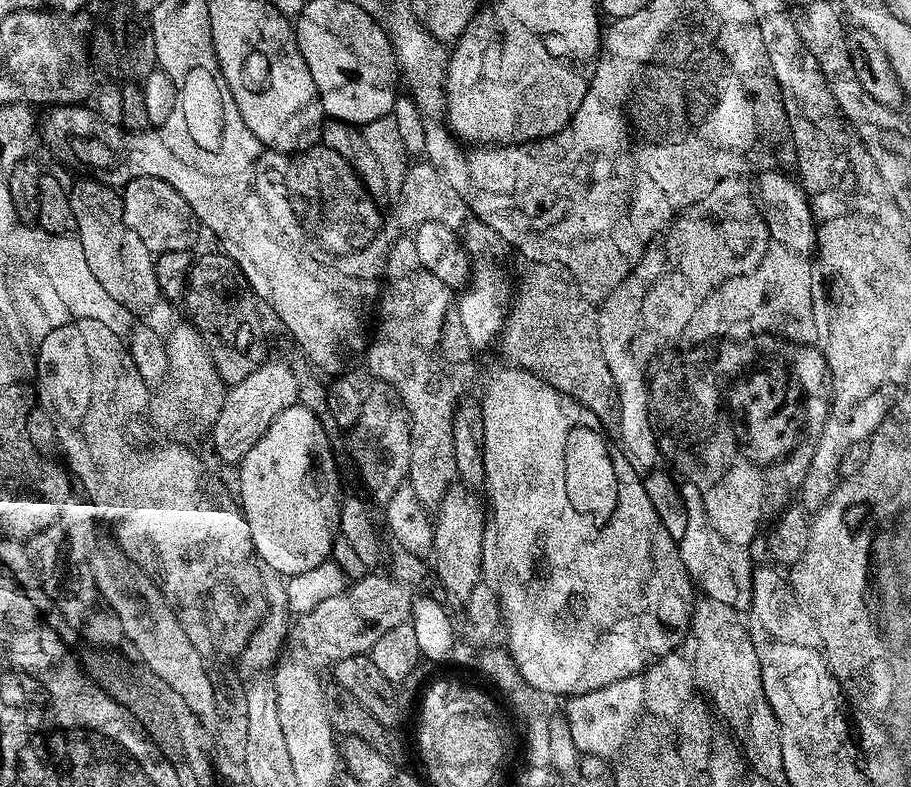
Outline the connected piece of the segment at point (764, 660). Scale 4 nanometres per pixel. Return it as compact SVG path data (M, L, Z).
M772 642L769 645L760 657L762 694L803 752L812 758L835 755L850 736L850 720L846 714L844 717L844 689L828 669L823 655L808 644Z

